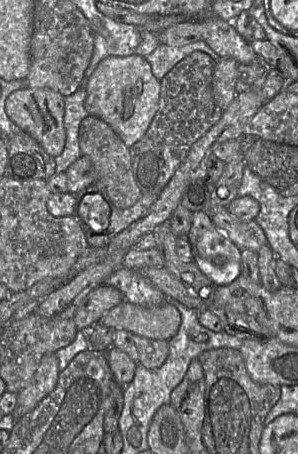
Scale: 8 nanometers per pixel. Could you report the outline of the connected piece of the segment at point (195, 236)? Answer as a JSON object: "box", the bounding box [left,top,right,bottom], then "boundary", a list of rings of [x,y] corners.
{"box":[186,212,241,286],"boundary":[[[206,212],[193,213],[192,226],[186,238],[191,244],[195,264],[216,286],[229,285],[241,275],[241,250],[216,228]]]}

